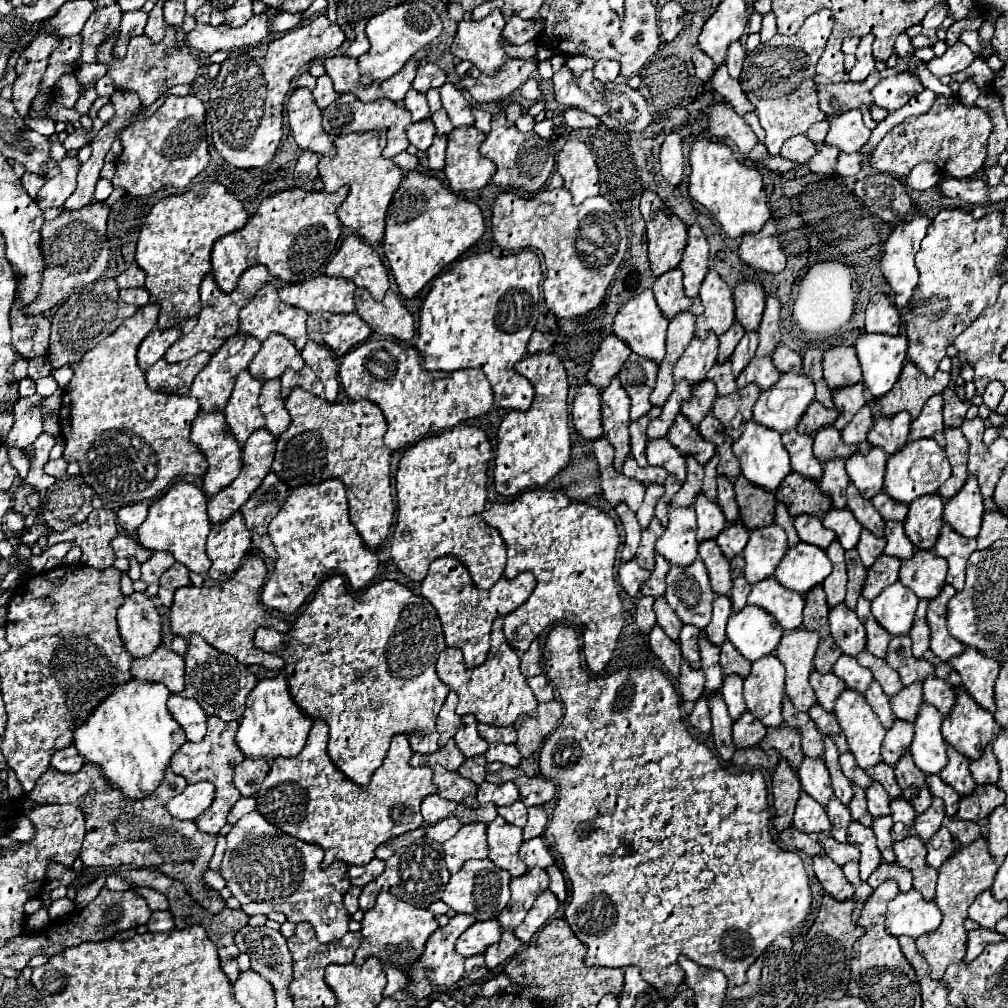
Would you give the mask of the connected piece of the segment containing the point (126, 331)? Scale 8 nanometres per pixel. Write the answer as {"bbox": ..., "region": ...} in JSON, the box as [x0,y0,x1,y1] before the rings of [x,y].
{"bbox":[61,304,207,504],"region":[[[147,304],[137,310],[123,326],[119,326],[111,336],[107,336],[99,346],[89,350],[81,362],[71,364],[73,378],[63,394],[61,404],[61,428],[65,440],[63,456],[69,462],[79,462],[83,480],[101,496],[105,502],[125,504],[139,504],[161,496],[169,484],[177,476],[203,476],[207,472],[207,460],[195,446],[191,446],[191,422],[199,414],[199,402],[191,396],[177,396],[167,392],[153,392],[147,382],[145,374],[137,364],[137,348],[143,338],[155,328],[159,318],[159,306]]]}

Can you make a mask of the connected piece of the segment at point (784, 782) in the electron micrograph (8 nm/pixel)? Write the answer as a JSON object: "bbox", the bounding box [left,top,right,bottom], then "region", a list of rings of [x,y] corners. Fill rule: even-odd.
{"bbox":[773,760,801,832],"region":[[[781,760],[773,772],[773,806],[775,806],[773,824],[779,832],[791,826],[799,796],[801,796],[799,778],[791,770],[791,766],[787,766],[787,762]]]}

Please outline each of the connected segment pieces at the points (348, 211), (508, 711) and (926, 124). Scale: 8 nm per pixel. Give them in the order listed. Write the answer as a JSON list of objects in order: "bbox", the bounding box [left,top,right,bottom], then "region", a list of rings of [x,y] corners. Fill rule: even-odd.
[{"bbox":[319,132,403,242],"region":[[[377,132],[343,134],[335,140],[335,148],[335,156],[323,156],[319,160],[319,176],[325,184],[325,192],[337,192],[341,186],[349,186],[349,196],[337,210],[339,220],[357,236],[369,242],[381,242],[385,236],[385,214],[403,180],[403,170],[393,160],[383,158],[385,138],[381,144],[381,134]]]},{"bbox":[437,616,537,726],"region":[[[503,616],[493,622],[491,632],[491,650],[485,664],[477,668],[467,668],[461,662],[459,648],[445,648],[437,660],[437,676],[445,682],[457,696],[457,714],[473,714],[477,722],[495,724],[495,726],[511,726],[521,714],[535,716],[537,714],[537,700],[527,684],[527,678],[519,670],[519,654],[507,644],[503,636]]]},{"bbox":[869,96,991,178],"region":[[[937,96],[925,114],[907,118],[891,128],[879,146],[869,154],[869,164],[879,172],[889,172],[895,178],[903,178],[913,170],[913,166],[929,160],[947,176],[969,178],[983,166],[987,158],[987,138],[991,128],[991,118],[985,110],[977,106],[967,108],[953,98]]]}]

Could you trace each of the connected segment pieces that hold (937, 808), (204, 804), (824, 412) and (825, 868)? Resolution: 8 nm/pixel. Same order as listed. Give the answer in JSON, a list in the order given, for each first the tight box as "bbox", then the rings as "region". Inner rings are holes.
[{"bbox":[915,798,945,842],"region":[[[933,798],[933,804],[929,806],[929,810],[925,814],[919,814],[915,820],[915,834],[927,842],[939,828],[941,828],[941,820],[945,816],[945,806],[943,802],[939,802],[939,798]]]},{"bbox":[167,782,215,820],"region":[[[197,782],[189,784],[183,794],[175,796],[167,810],[171,816],[179,820],[195,820],[199,814],[203,814],[215,798],[215,786],[211,782]]]},{"bbox":[797,400,837,434],"region":[[[817,400],[811,404],[811,410],[807,410],[807,414],[803,416],[803,422],[799,422],[797,432],[801,434],[815,434],[819,432],[823,426],[831,426],[837,420],[837,410],[827,410],[823,404],[819,404]]]},{"bbox":[813,856,855,902],"region":[[[815,856],[813,858],[813,870],[815,870],[817,880],[825,888],[825,892],[829,896],[833,896],[835,900],[843,902],[843,900],[849,900],[855,896],[855,888],[847,882],[843,870],[839,866],[835,866],[835,862],[831,862],[831,858]]]}]

